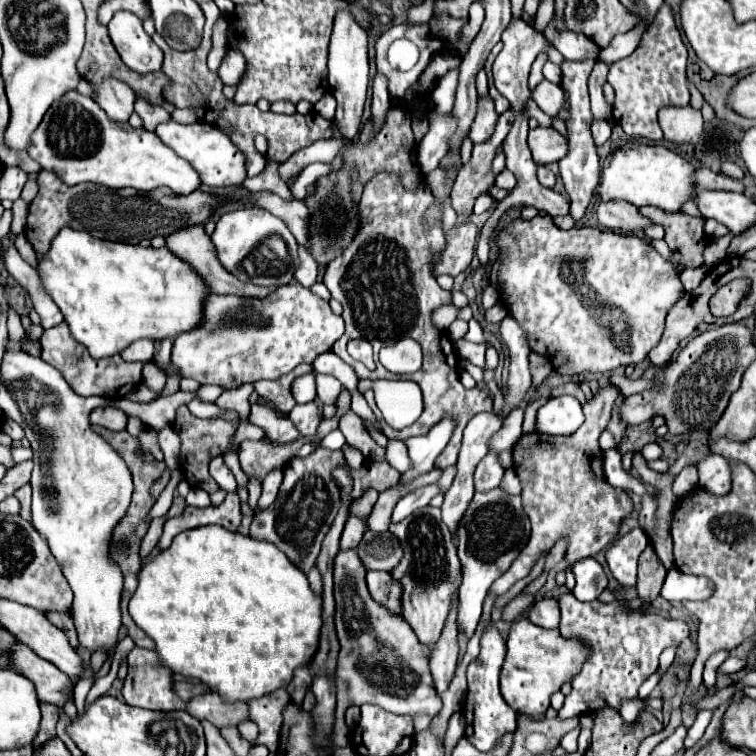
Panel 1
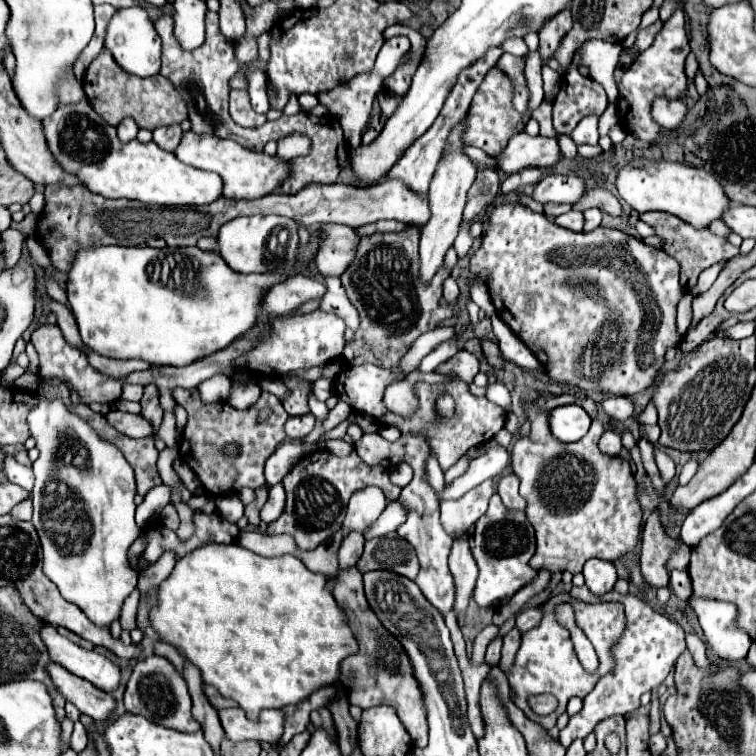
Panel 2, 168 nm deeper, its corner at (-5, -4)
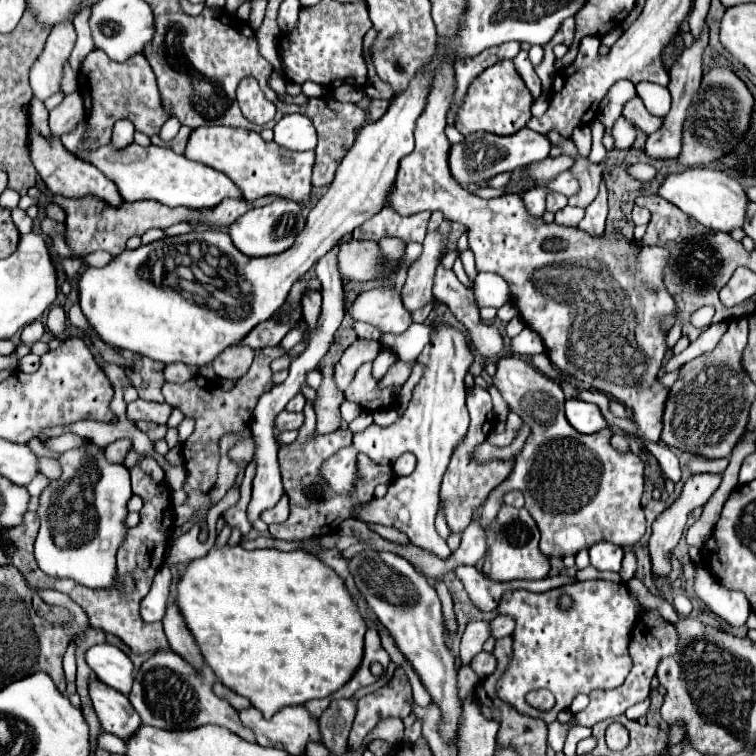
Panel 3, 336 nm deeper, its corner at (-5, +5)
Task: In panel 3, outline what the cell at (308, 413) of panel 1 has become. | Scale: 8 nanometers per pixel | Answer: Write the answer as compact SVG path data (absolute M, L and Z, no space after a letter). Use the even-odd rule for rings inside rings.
M282 410L282 414L278 414L278 418L274 420L276 428L282 430L298 430L304 424L304 414L302 412L288 412Z

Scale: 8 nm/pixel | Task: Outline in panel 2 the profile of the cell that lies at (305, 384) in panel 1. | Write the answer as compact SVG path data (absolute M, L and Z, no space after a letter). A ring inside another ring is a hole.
M318 379L316 383L312 383L312 393L318 401L326 401L334 393L334 383L328 379Z

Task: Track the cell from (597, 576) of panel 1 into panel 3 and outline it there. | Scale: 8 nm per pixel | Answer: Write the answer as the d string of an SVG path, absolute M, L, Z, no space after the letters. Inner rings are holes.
M596 542L590 548L590 564L598 570L620 572L620 562L624 556L622 546L614 546L612 542Z

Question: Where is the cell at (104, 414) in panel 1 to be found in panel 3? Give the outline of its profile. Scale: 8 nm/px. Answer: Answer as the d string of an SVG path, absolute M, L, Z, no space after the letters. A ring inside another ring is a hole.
M134 400L128 404L128 418L138 422L138 420L150 420L156 424L166 424L168 416L172 412L170 404L156 404L156 402L146 402L146 400Z

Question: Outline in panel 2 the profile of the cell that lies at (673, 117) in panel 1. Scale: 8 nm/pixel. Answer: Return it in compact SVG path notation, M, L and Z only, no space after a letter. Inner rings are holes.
M660 97L652 105L652 117L654 117L654 121L658 121L664 129L670 129L670 131L678 129L684 123L686 115L688 115L688 107L680 99L668 101L668 99Z

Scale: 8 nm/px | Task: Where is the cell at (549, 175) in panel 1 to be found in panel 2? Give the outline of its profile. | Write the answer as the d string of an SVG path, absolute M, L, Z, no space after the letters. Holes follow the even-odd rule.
M546 175L536 187L532 199L540 203L570 203L574 205L584 193L584 179L582 177L560 177L560 175Z

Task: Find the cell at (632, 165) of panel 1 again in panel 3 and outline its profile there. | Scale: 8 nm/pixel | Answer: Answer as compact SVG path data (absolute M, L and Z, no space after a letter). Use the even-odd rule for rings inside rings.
M698 166L698 168L686 168L684 172L678 174L670 174L664 184L660 186L658 194L662 198L666 198L668 202L672 202L674 206L678 206L684 214L692 216L694 220L698 220L700 224L704 224L706 228L714 228L714 230L722 230L722 232L732 232L736 228L742 228L744 220L746 220L746 208L748 208L748 198L746 198L746 190L742 188L742 184L734 178L730 178L728 174L722 174L714 168L706 168L706 166Z

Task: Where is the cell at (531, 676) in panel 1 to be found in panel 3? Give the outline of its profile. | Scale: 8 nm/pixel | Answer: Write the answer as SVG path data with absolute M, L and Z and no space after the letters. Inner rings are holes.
M586 580L542 594L514 590L504 596L502 612L514 618L516 628L512 634L514 656L498 682L498 698L514 706L520 714L542 718L550 724L558 712L570 708L576 694L618 688L626 680L632 666L628 642L630 630L638 620L638 604L624 584ZM564 592L572 598L572 606L566 610L560 608ZM538 688L546 688L554 694L556 704L552 710L540 712L526 704L526 692Z

